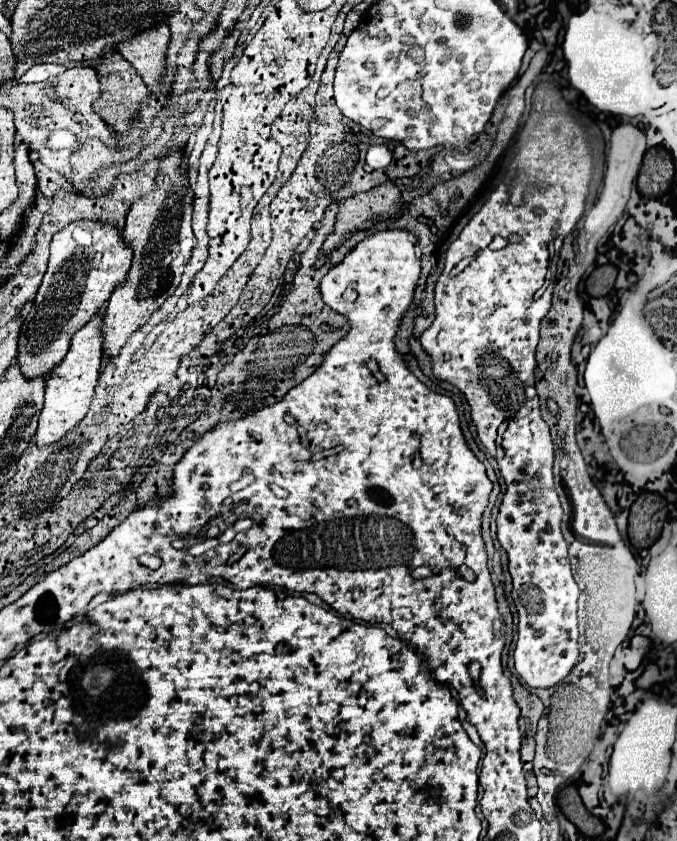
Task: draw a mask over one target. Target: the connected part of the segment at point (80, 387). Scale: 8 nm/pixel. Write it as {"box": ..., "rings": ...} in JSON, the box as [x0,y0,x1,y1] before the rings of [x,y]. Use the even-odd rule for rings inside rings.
{"box":[35,313,101,447],"rings":[[[99,313],[71,339],[71,347],[65,359],[57,365],[55,373],[47,379],[45,385],[45,405],[39,415],[39,427],[35,435],[35,445],[45,447],[61,441],[79,421],[87,415],[89,405],[93,401],[93,389],[97,385],[99,369],[101,369],[101,345],[99,345]]]}

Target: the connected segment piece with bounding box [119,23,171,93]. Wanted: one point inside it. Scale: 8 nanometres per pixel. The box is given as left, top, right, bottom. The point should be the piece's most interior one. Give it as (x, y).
(148, 53)

